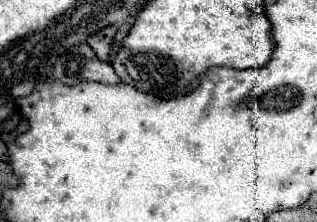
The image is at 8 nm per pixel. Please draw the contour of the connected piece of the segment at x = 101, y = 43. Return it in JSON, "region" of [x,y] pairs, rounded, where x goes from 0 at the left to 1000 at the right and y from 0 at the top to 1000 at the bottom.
{"region":[[[338,117],[331,135],[312,135],[306,153],[281,162],[274,198],[300,225],[300,243],[319,261],[319,270],[338,270],[344,261],[344,225],[350,225],[350,180],[369,144],[369,117]]]}

